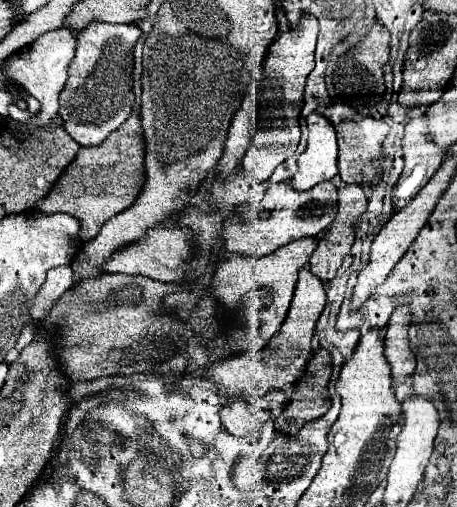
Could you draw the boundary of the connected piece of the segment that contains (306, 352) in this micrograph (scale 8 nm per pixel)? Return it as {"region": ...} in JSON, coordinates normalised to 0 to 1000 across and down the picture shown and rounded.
{"region":[[[665,529],[656,536],[656,552],[643,572],[643,592],[639,592],[630,627],[621,631],[608,659],[595,663],[591,675],[573,690],[534,694],[534,698],[481,710],[481,714],[455,722],[442,742],[407,738],[403,746],[416,750],[433,765],[460,769],[477,781],[490,777],[503,789],[525,789],[534,777],[573,785],[578,777],[586,777],[595,769],[621,769],[626,761],[648,757],[661,746],[661,738],[670,730],[670,714],[683,702],[683,663],[687,663],[687,647],[691,647],[691,635],[696,635],[709,604],[713,604],[709,560],[674,529]]]}

